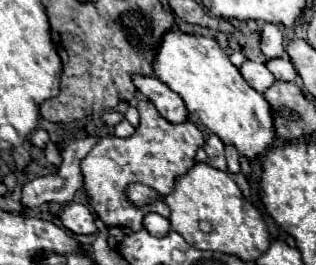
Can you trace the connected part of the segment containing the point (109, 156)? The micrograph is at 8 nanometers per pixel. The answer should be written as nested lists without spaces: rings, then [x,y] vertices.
[[[140,100],[138,102],[138,112],[140,112],[140,124],[136,132],[128,138],[118,138],[118,136],[104,136],[82,160],[80,170],[84,176],[84,190],[92,198],[90,206],[92,210],[102,218],[106,226],[128,226],[134,232],[142,228],[142,220],[146,214],[156,212],[164,218],[170,216],[170,208],[164,202],[148,204],[144,208],[136,208],[128,202],[124,188],[132,182],[142,182],[148,184],[150,188],[158,190],[160,194],[170,194],[174,190],[176,178],[186,174],[194,166],[194,156],[196,150],[202,148],[204,138],[202,132],[192,124],[190,120],[182,124],[170,124],[164,120],[158,110],[152,106],[150,100]]]

